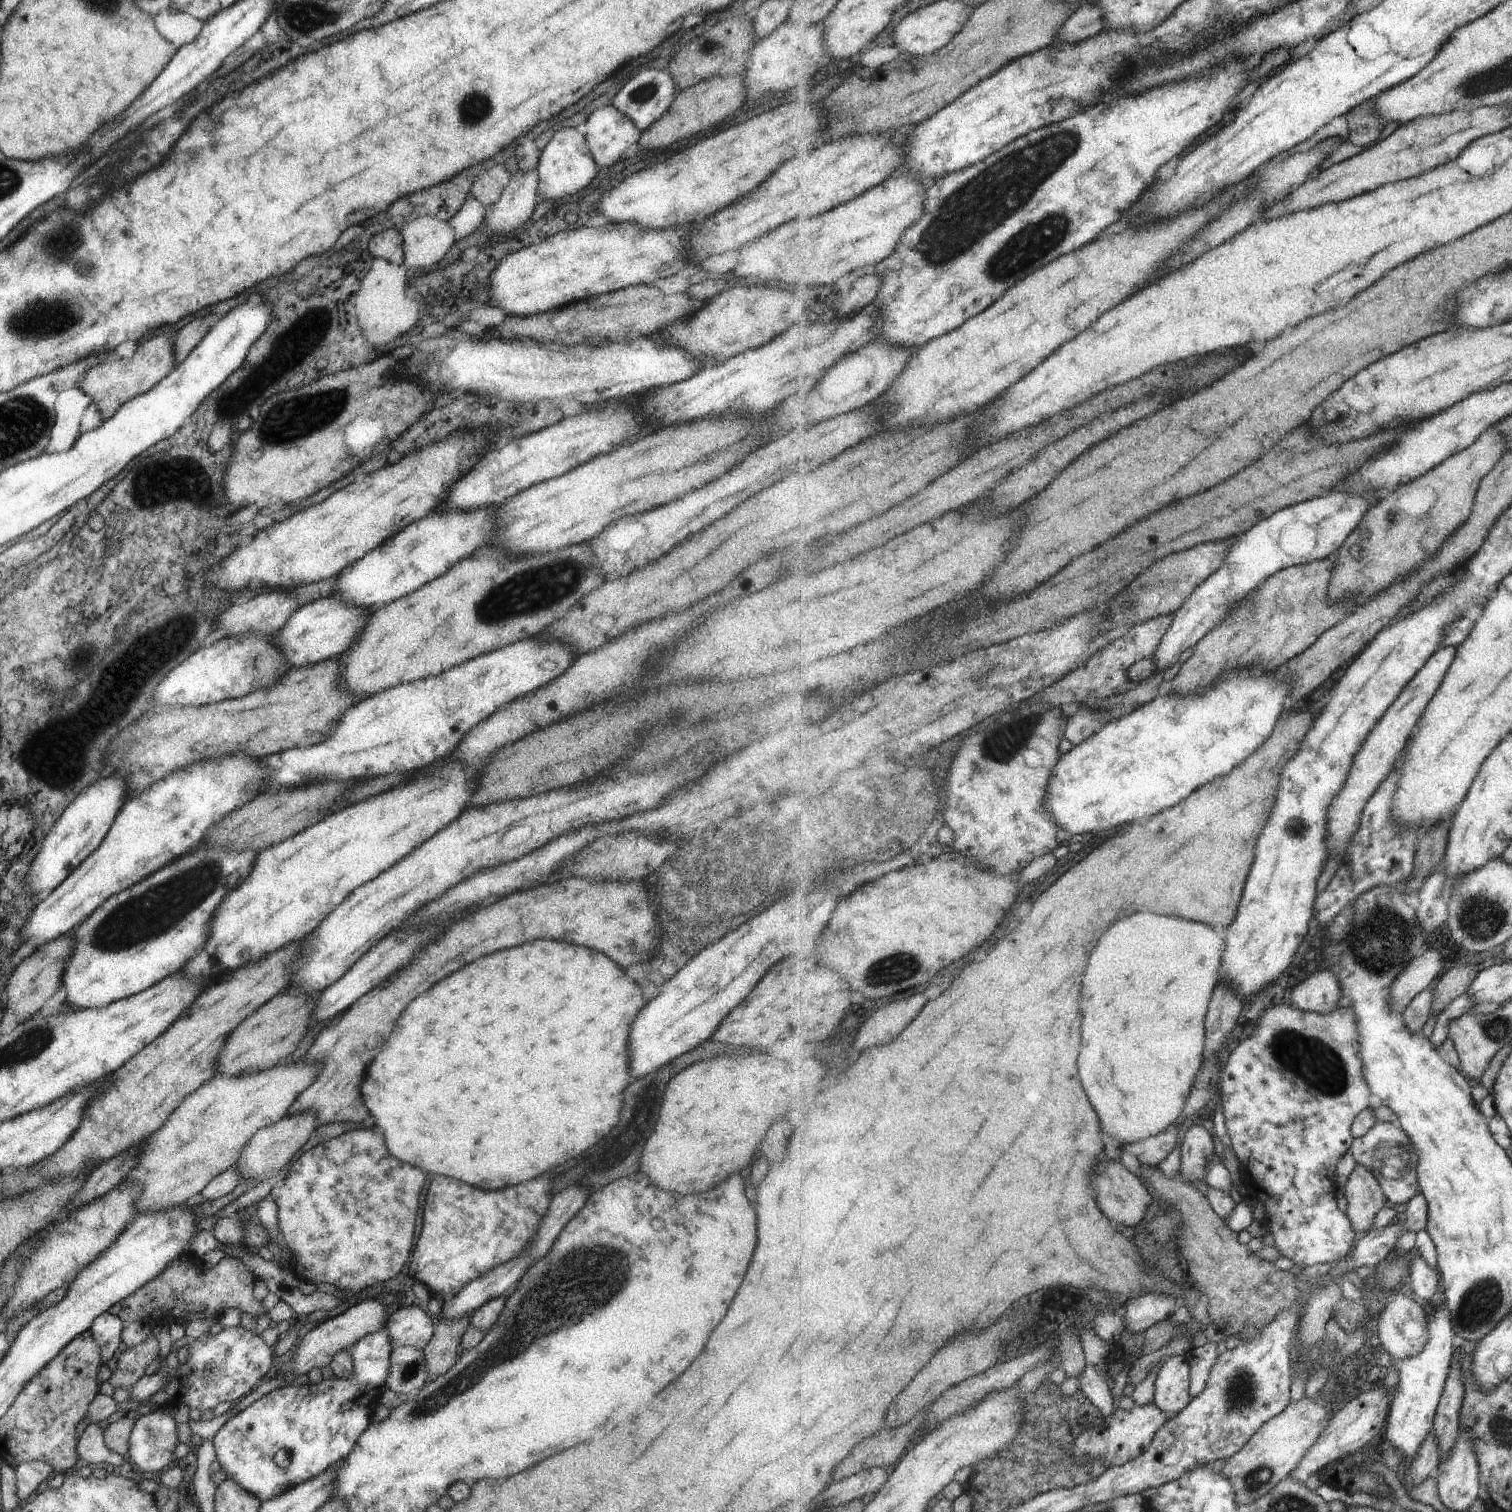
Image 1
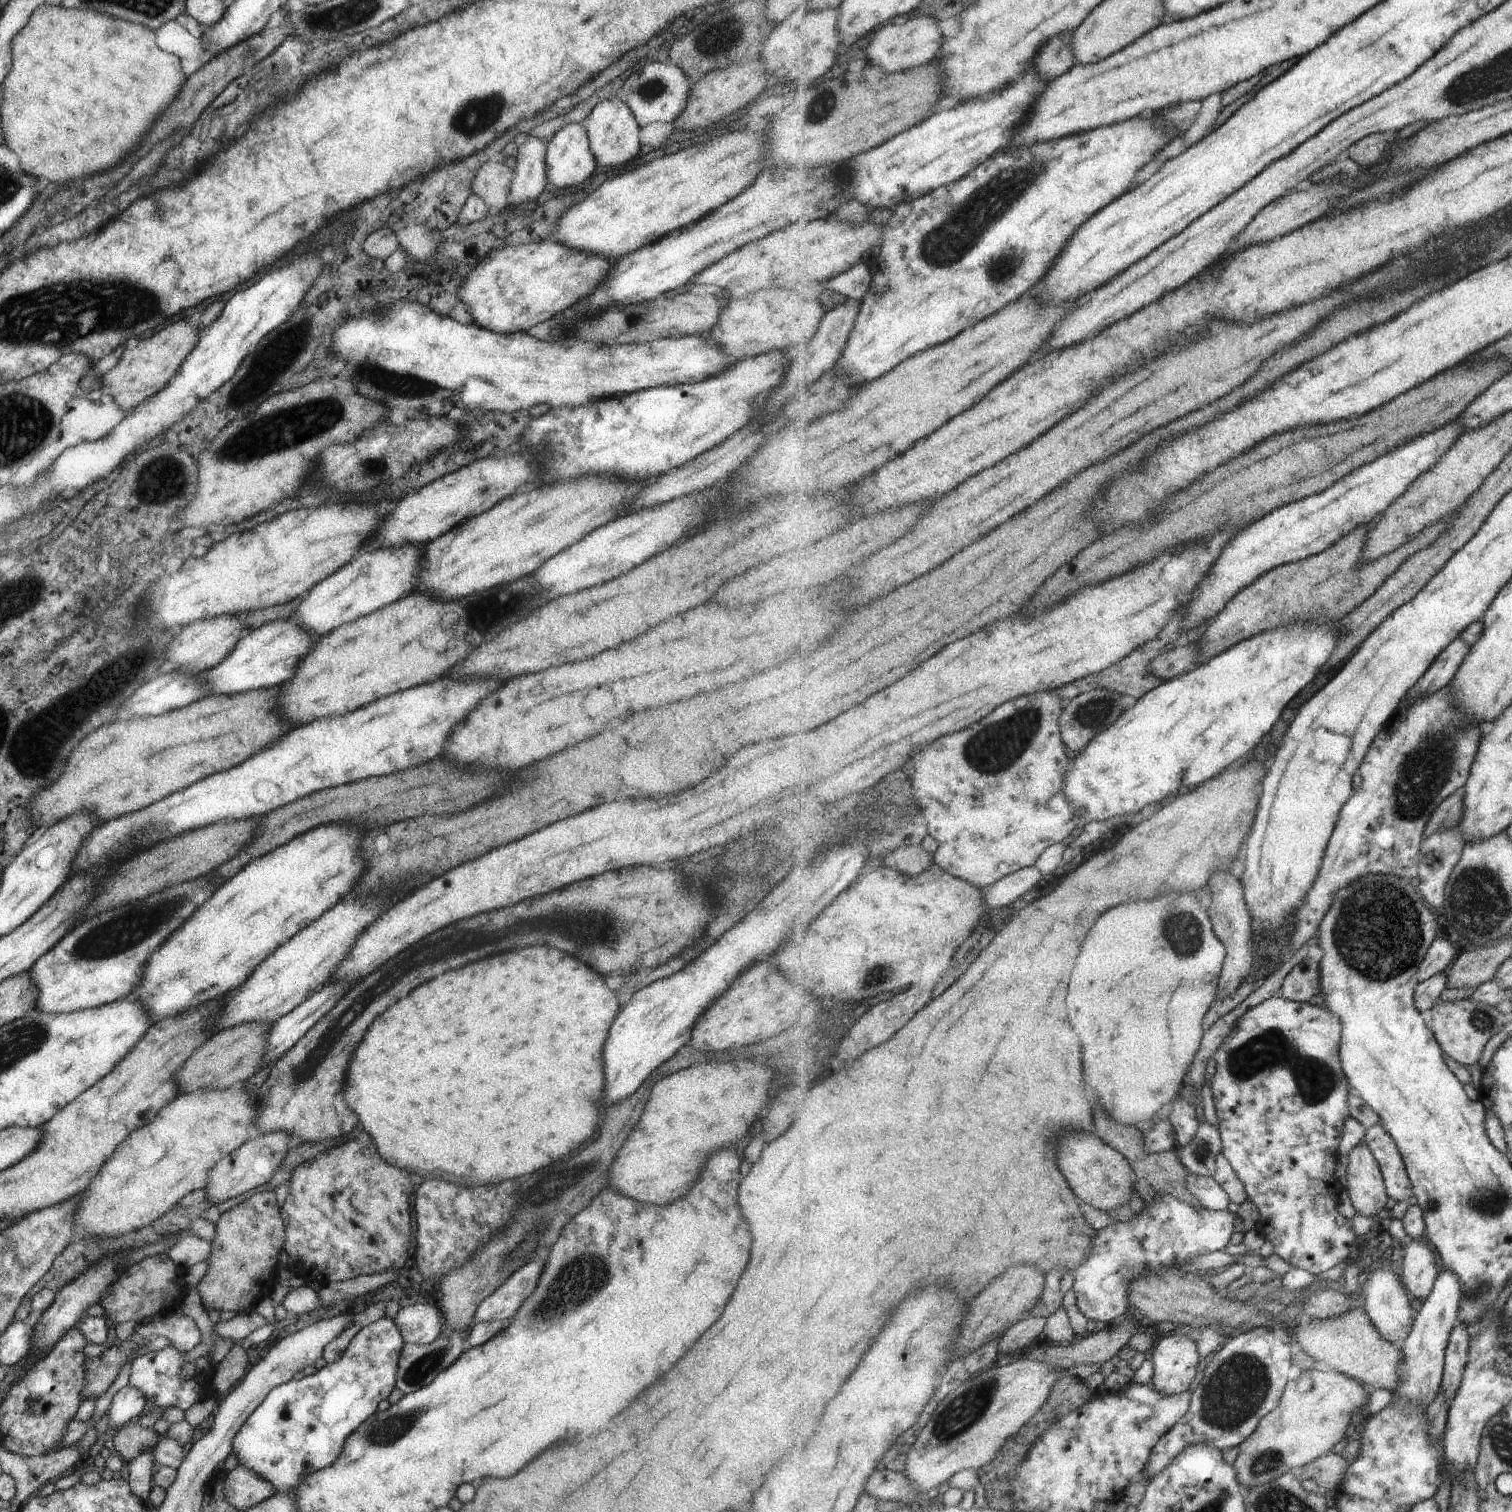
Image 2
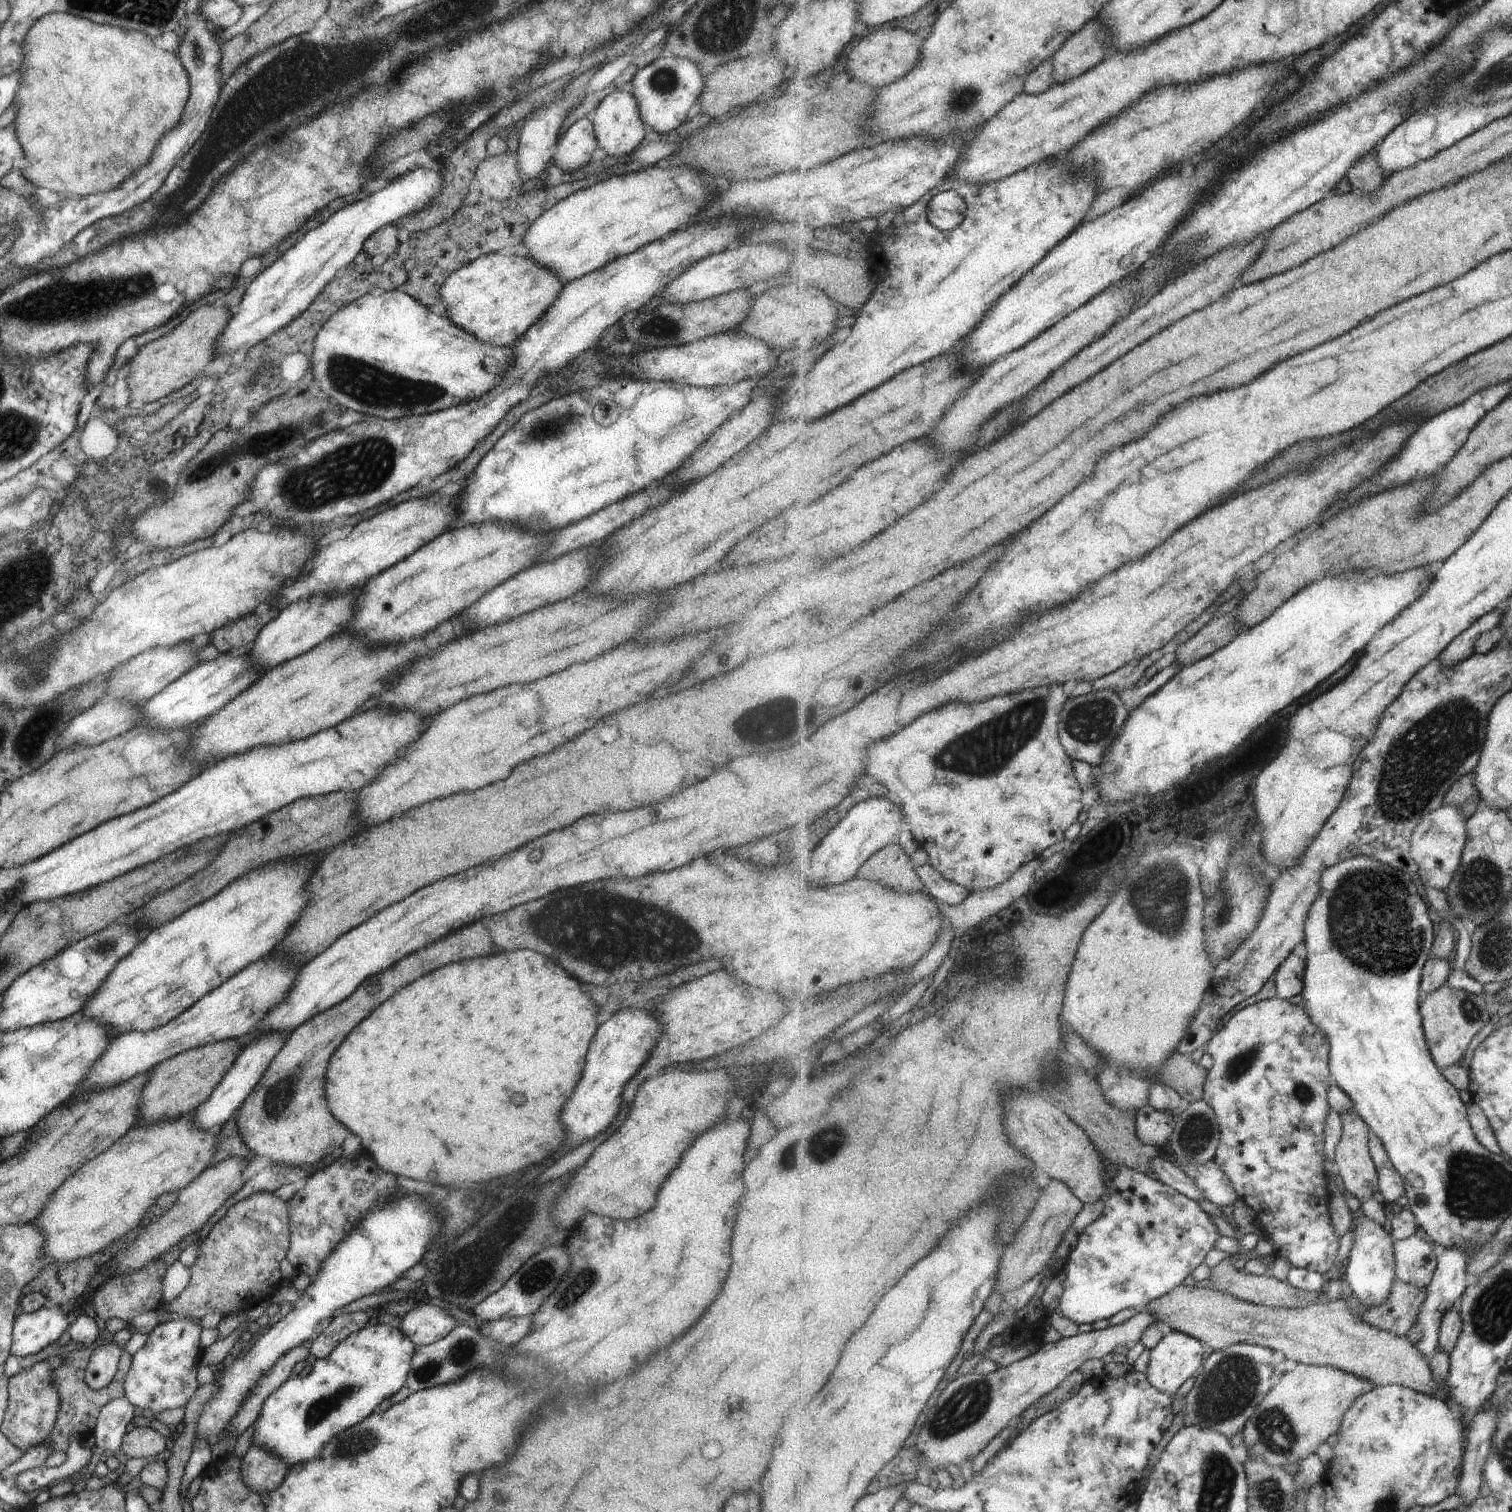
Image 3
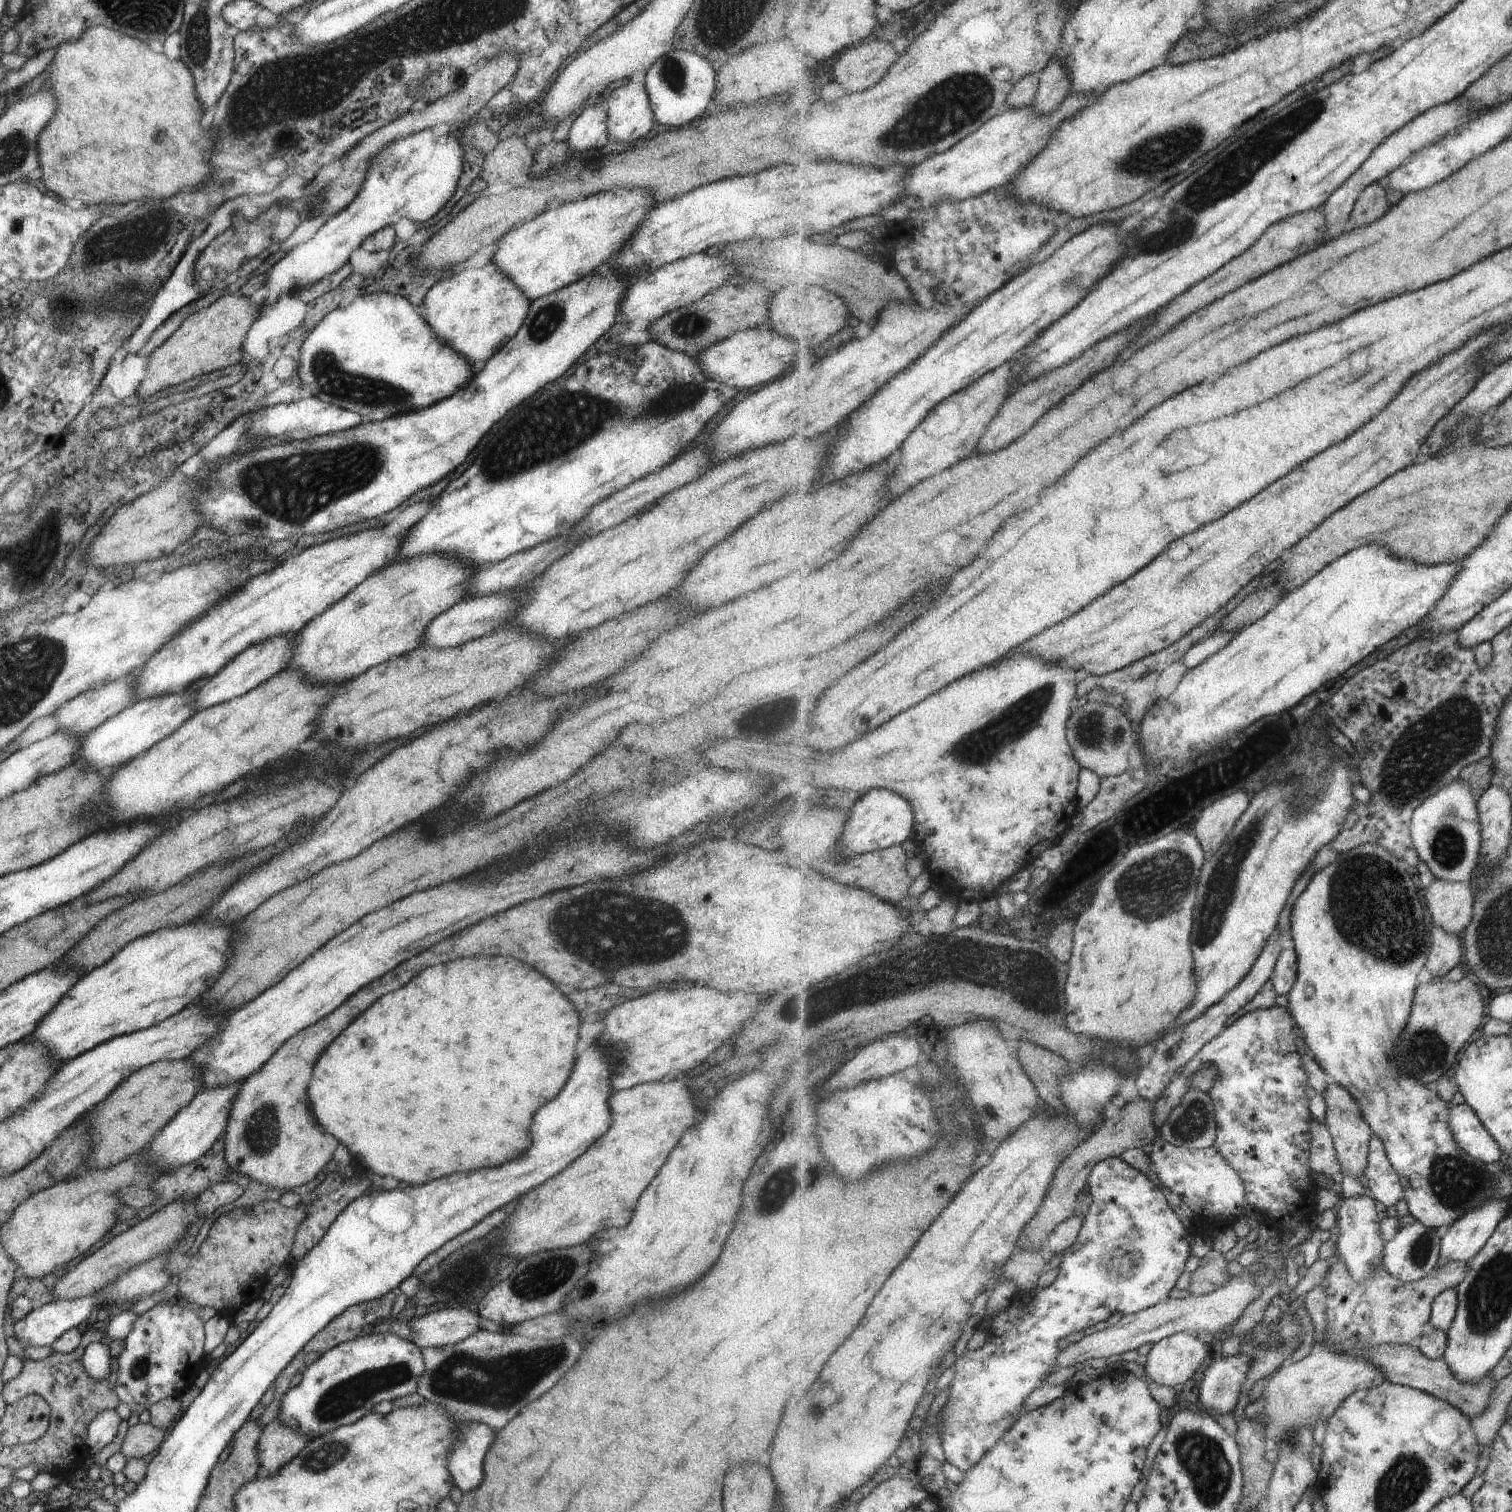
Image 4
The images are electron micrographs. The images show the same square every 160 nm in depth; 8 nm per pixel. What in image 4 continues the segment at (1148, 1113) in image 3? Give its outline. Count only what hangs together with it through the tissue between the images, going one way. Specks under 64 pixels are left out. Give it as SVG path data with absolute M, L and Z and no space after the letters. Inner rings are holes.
M1275 1005L1268 1009L1257 1009L1245 1014L1228 1026L1201 1049L1195 1058L1184 1067L1179 1075L1167 1087L1166 1093L1154 1103L1154 1123L1161 1132L1168 1121L1170 1113L1182 1101L1182 1097L1191 1088L1192 1076L1201 1068L1212 1066L1217 1068L1218 1078L1209 1094L1216 1110L1218 1131L1215 1147L1226 1158L1246 1186L1248 1204L1262 1216L1273 1218L1275 1222L1267 1222L1269 1226L1279 1224L1281 1232L1297 1233L1304 1223L1315 1218L1315 1194L1317 1194L1316 1176L1313 1176L1311 1166L1311 1112L1309 1098L1312 1090L1304 1067L1304 1055L1310 1051L1303 1032L1288 1008Z

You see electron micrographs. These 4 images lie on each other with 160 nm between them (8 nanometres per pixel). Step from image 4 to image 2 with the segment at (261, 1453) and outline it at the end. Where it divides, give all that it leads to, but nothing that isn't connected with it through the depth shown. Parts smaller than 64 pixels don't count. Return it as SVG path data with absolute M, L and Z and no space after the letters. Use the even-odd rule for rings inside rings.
M237 1465L224 1475L224 1497L237 1510L244 1511L269 1498L275 1490L264 1479Z

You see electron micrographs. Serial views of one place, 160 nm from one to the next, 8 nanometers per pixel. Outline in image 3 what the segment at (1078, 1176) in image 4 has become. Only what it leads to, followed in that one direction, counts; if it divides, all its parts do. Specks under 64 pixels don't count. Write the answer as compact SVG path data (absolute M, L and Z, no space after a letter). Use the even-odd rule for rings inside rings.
M1054 1179L1042 1190L1042 1196L1034 1208L1034 1212L1026 1220L1026 1224L1017 1232L1013 1242L1005 1246L1000 1258L1000 1269L995 1285L995 1292L1001 1294L1021 1288L1025 1282L1039 1276L1043 1270L1052 1265L1053 1254L1063 1238L1063 1234L1071 1228L1077 1214L1083 1210L1083 1201L1061 1181Z

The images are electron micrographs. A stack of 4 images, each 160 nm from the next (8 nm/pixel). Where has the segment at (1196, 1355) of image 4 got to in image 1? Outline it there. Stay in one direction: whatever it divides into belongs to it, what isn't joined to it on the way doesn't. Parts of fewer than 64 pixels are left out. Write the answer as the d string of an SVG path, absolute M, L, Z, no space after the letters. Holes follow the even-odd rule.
M1175 1355L1158 1368L1153 1402L1167 1416L1173 1417L1192 1401L1192 1368L1186 1355Z

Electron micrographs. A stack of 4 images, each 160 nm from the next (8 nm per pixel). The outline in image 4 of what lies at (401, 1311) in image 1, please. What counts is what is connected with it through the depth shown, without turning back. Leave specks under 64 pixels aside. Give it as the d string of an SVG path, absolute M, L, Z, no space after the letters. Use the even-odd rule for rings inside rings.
M443 1308L413 1318L410 1338L420 1349L455 1344L478 1329L478 1315L466 1308Z

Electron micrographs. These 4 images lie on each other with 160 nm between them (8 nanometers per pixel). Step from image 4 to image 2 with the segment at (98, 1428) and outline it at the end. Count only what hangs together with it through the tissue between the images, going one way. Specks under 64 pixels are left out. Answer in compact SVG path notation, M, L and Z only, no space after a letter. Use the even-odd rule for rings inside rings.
M129 1384L119 1389L112 1396L108 1406L109 1410L106 1410L109 1416L108 1426L117 1430L130 1420L136 1420L142 1415L141 1410L145 1406L145 1400L141 1391Z

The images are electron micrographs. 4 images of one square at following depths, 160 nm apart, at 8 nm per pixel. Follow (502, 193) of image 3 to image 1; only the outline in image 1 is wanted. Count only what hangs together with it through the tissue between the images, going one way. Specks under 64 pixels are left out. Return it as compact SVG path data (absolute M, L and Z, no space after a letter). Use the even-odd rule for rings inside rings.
M504 165L491 166L471 183L469 196L480 199L483 206L489 206L498 199L510 177Z

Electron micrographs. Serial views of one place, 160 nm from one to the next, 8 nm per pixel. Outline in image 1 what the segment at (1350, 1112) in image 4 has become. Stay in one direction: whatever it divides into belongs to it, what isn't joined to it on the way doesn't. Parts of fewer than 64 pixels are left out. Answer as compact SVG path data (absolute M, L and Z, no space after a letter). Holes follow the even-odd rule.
M1356 1164L1343 1186L1347 1216L1357 1232L1369 1232L1376 1226L1375 1218L1387 1204L1378 1178L1362 1164Z

